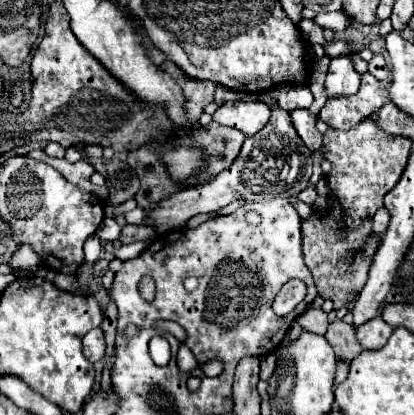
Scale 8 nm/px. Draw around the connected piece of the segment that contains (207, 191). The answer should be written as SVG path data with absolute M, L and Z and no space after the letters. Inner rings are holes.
M264 90L264 92L252 94L252 96L256 96L256 100L262 100L272 108L272 124L266 124L260 132L246 138L246 144L242 146L236 162L230 168L220 172L212 182L184 188L184 190L172 194L164 202L160 202L154 210L148 212L148 216L152 218L154 228L158 232L180 228L192 216L220 210L238 198L244 198L250 202L260 202L260 200L264 202L264 198L268 198L268 200L292 198L292 196L298 196L298 192L302 192L306 188L304 186L304 146L294 148L294 140L298 134L294 132L290 114L284 108L280 108L280 104L276 102L272 92L274 90Z

